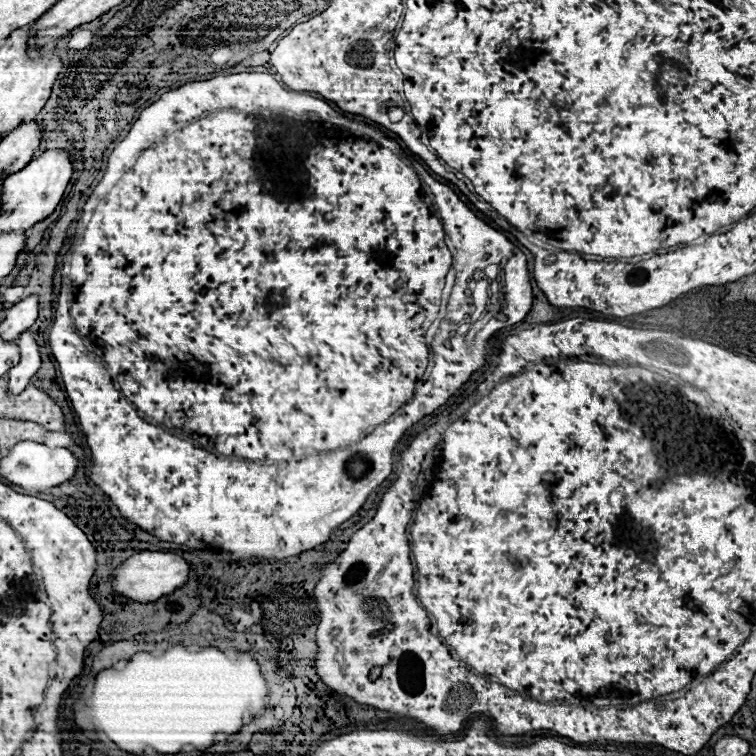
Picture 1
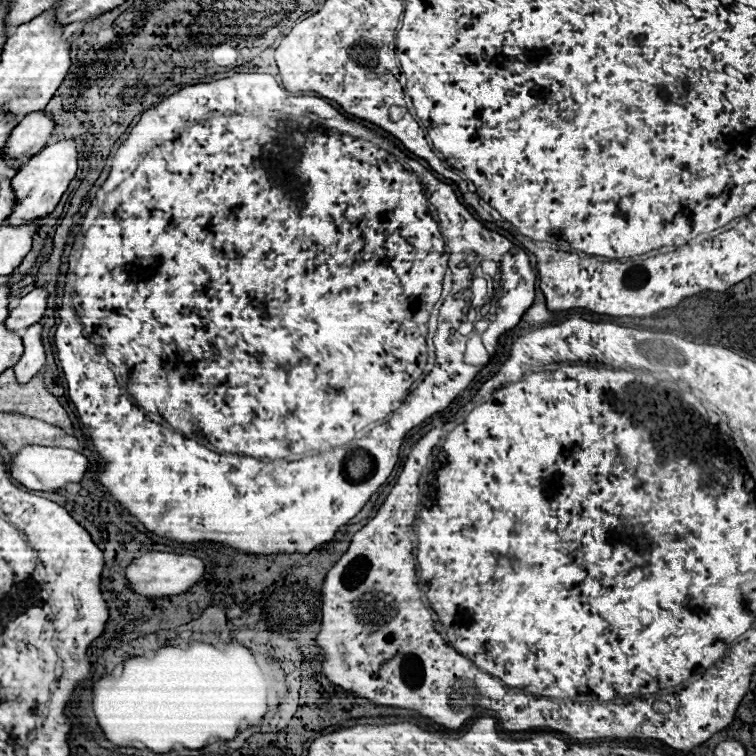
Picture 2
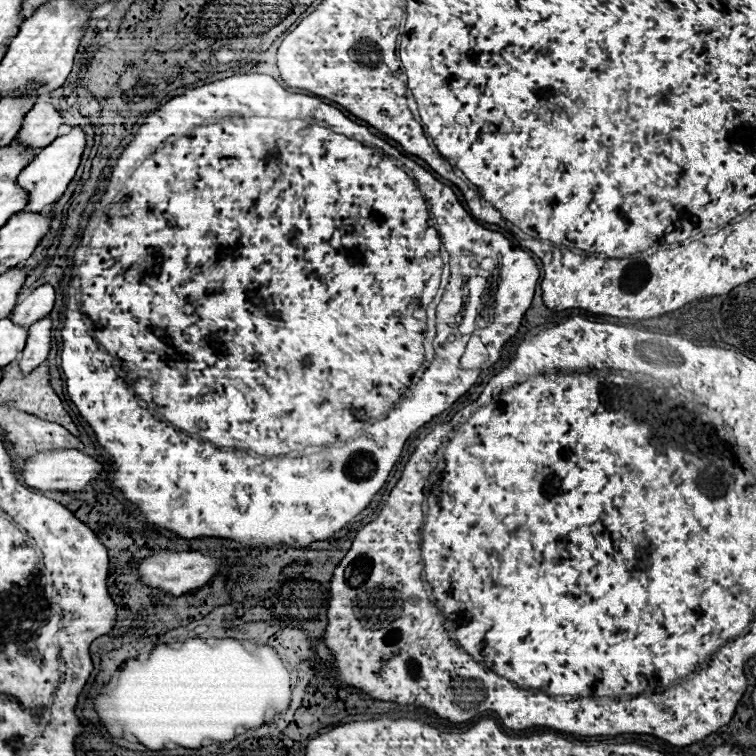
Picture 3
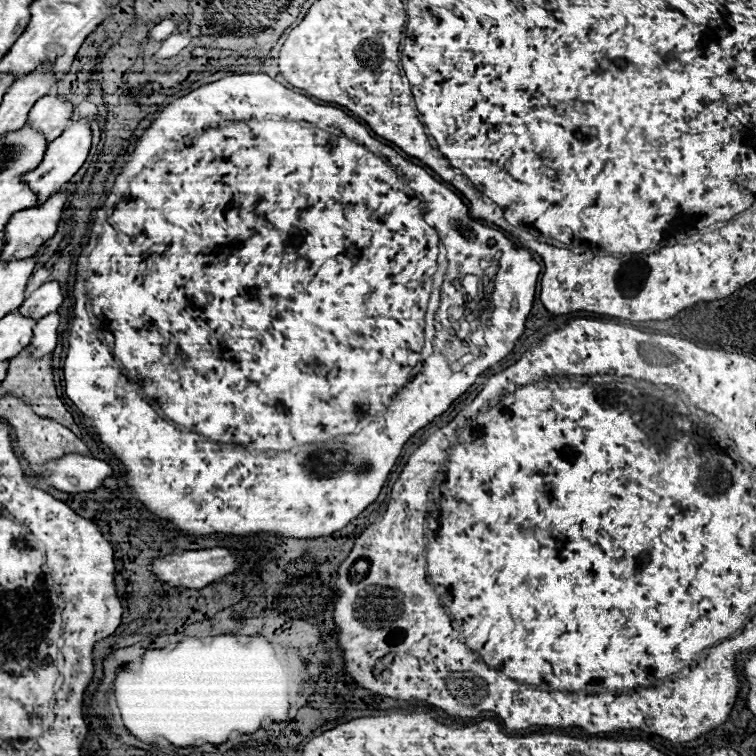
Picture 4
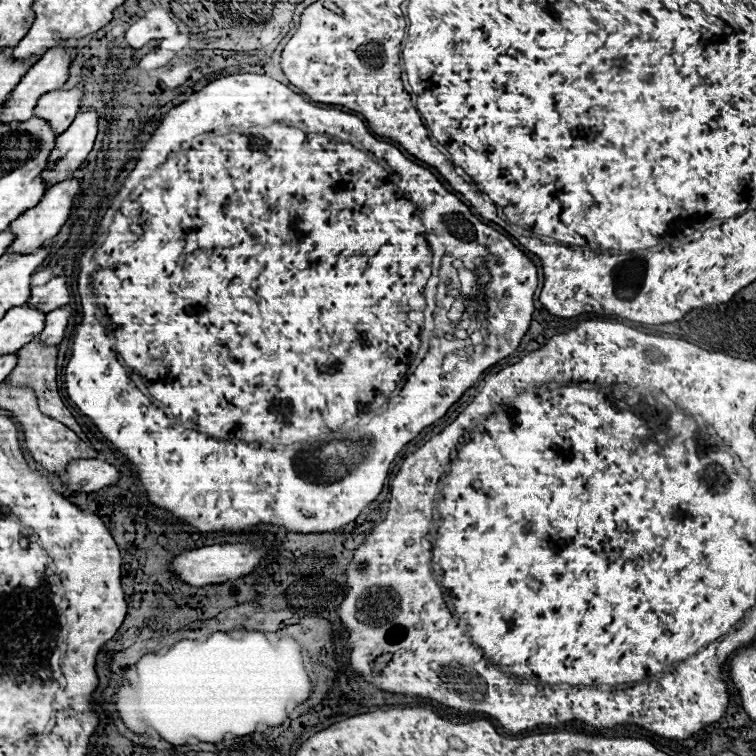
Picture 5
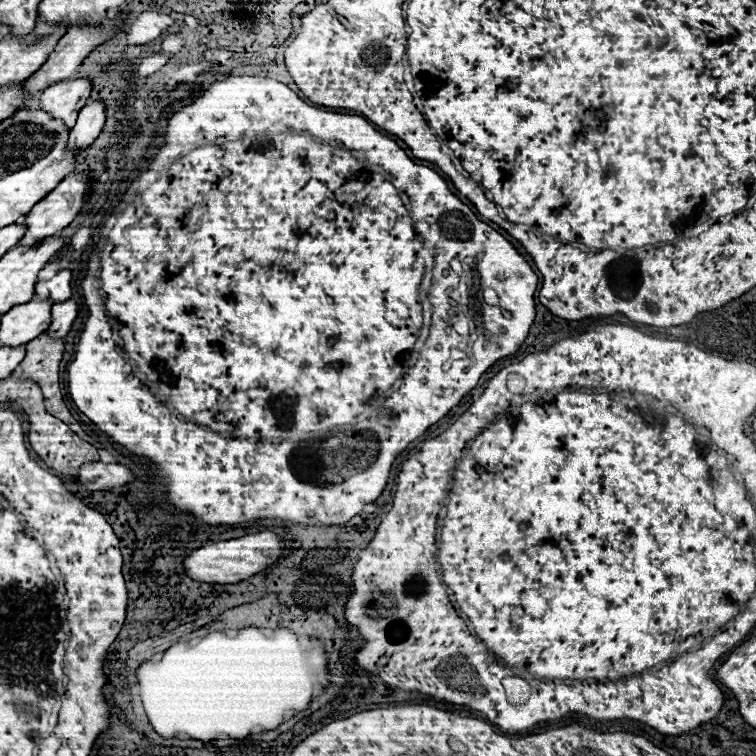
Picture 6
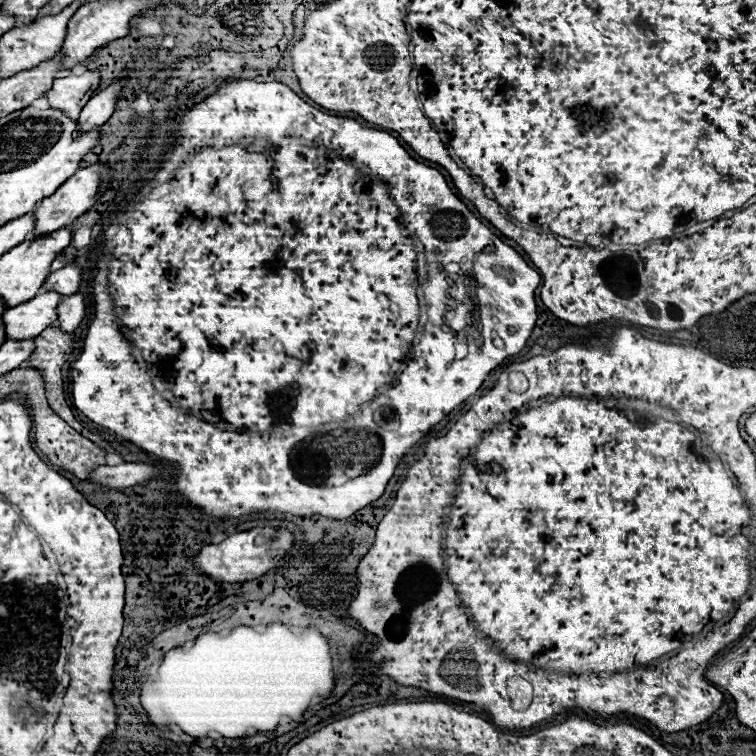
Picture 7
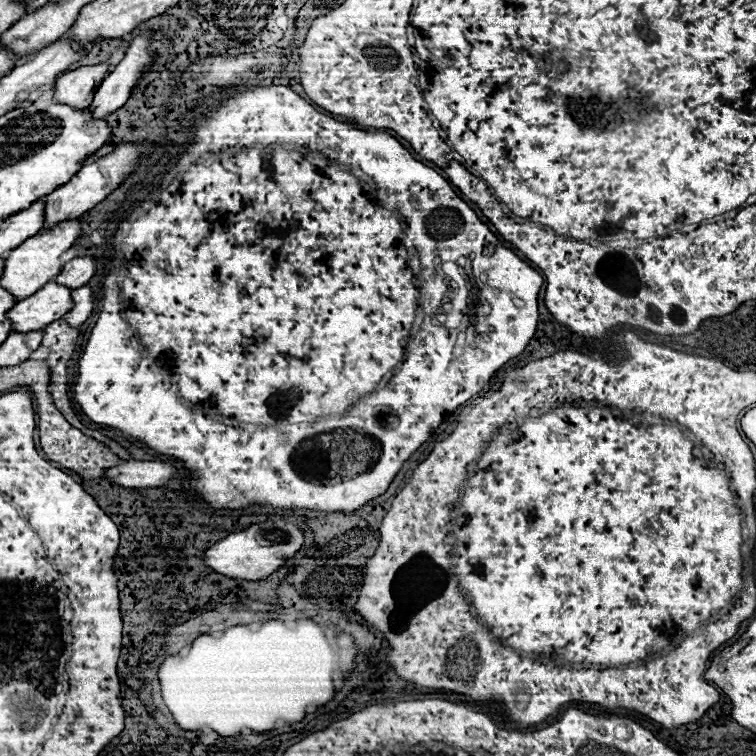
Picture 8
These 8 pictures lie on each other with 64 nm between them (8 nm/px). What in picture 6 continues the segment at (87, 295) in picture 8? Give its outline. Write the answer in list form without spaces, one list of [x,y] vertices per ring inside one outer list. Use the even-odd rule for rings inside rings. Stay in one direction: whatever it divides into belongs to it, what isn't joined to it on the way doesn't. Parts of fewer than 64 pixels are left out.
[[[66,300],[66,302],[54,304],[52,306],[52,324],[48,328],[48,334],[52,334],[54,338],[64,338],[70,332],[76,316],[78,316],[76,300]]]

